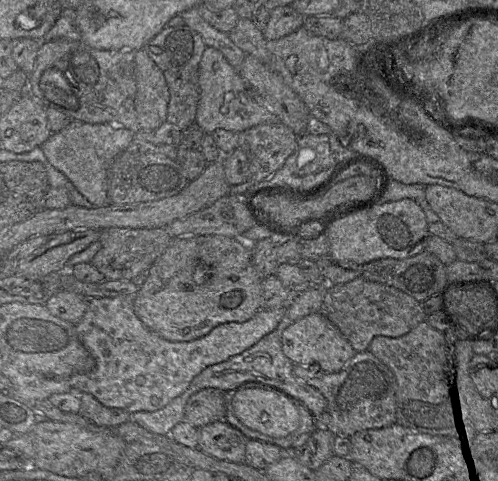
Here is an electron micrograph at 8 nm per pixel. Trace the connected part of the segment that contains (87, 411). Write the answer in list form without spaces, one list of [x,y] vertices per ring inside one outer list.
[[[78,394],[82,402],[81,414],[95,425],[104,428],[115,428],[129,420],[130,413],[120,408],[109,408],[101,404],[91,394]]]

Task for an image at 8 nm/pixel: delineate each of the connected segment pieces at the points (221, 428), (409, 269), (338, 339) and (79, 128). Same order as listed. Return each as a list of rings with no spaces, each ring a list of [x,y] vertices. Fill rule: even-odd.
[[[220,420],[199,428],[198,449],[219,460],[243,463],[248,439],[225,420]]]
[[[426,249],[405,259],[384,258],[371,261],[363,265],[361,276],[372,282],[393,286],[421,303],[441,292],[448,281],[446,265]]]
[[[320,312],[288,324],[281,333],[281,344],[283,353],[294,364],[318,367],[326,372],[340,371],[356,353],[339,329]]]
[[[71,121],[59,132],[52,133],[41,148],[50,164],[62,172],[93,207],[103,207],[109,203],[107,197],[109,166],[113,159],[129,146],[134,137],[134,132],[121,125]]]

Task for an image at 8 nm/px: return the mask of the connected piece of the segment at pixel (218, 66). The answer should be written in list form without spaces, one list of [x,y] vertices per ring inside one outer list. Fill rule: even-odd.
[[[206,46],[198,68],[199,100],[195,123],[205,134],[216,129],[239,133],[253,126],[270,123],[276,119],[264,105],[262,98],[239,75],[223,54],[214,47]]]

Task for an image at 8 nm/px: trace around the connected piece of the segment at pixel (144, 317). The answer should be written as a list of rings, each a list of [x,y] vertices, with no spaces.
[[[219,235],[181,236],[172,238],[163,253],[154,261],[147,272],[144,282],[133,296],[134,310],[141,322],[151,331],[169,341],[193,341],[203,337],[220,324],[231,322],[245,322],[262,309],[262,280],[264,277],[252,264],[251,246],[246,241]]]

